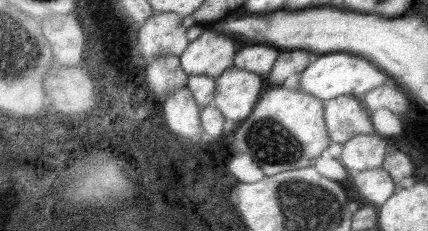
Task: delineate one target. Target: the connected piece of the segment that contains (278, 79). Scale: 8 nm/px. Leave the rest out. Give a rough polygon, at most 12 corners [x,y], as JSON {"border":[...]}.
{"border":[[281,50],[269,86],[281,86],[287,76],[303,72],[315,54],[305,50]]}

